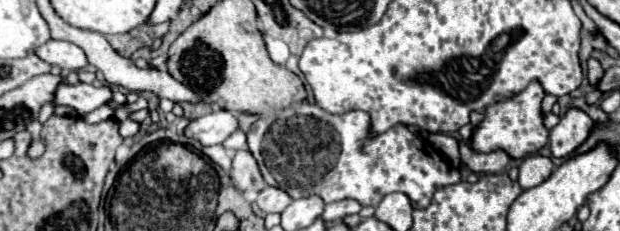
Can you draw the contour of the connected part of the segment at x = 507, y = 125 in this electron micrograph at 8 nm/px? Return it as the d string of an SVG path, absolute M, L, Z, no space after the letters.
M534 81L522 93L510 97L508 101L486 107L484 121L472 133L474 151L490 153L496 149L504 149L512 159L522 159L530 153L540 151L548 143L548 129L542 123L542 111L540 111L542 97L544 97L544 91L540 83Z

